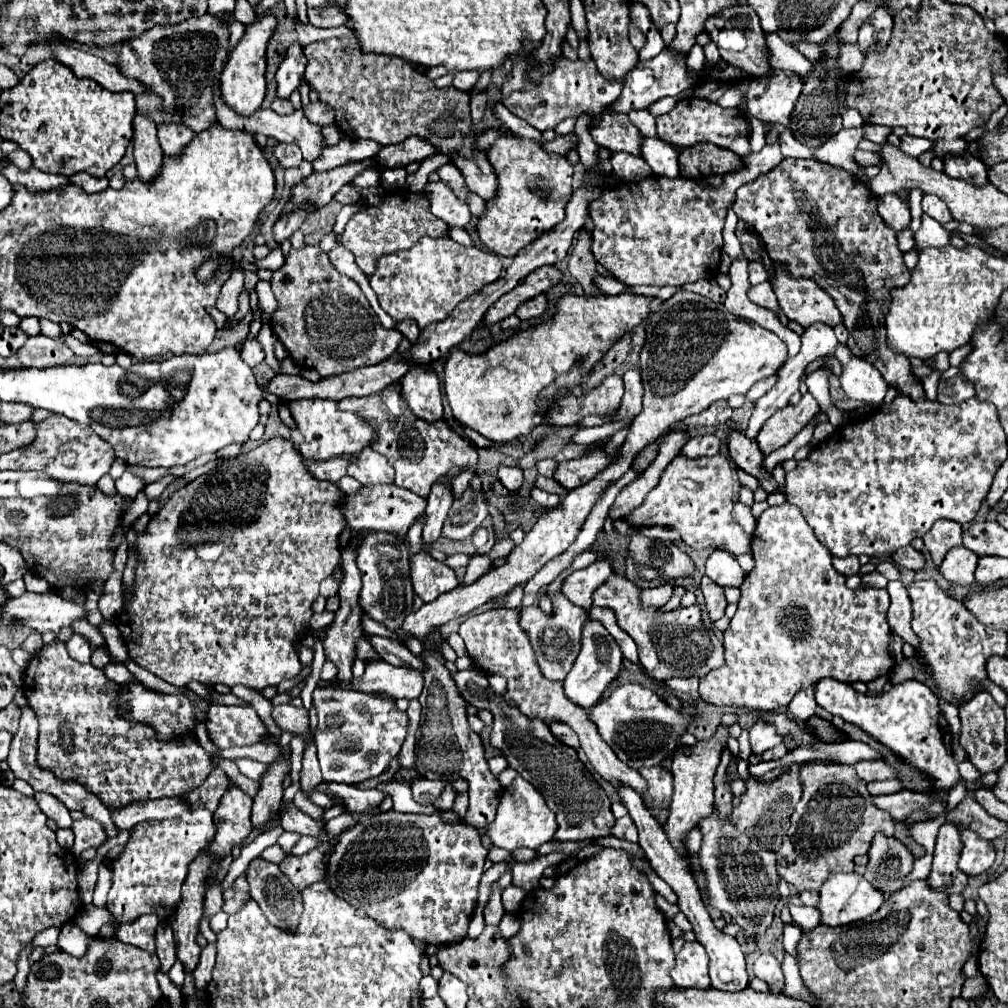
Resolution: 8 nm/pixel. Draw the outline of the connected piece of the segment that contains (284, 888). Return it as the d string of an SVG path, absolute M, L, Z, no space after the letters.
M254 858L246 870L250 880L250 896L258 902L260 910L272 926L294 932L302 914L302 894L286 876L282 876L278 864Z

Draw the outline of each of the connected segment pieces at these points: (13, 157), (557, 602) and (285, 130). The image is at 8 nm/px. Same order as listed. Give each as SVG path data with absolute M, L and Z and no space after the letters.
M16 148L14 152L8 154L8 160L12 164L18 164L18 168L32 168L30 164L30 156L26 156L26 152L22 152L22 148Z
M552 596L552 600L554 600L552 614L544 614L536 604L524 608L520 612L520 626L530 638L530 644L536 654L536 664L542 676L548 680L562 682L574 664L574 618L570 620L570 616L586 616L586 612L570 604L564 596Z
M216 80L214 82L214 106L216 106L216 116L218 116L218 122L224 126L224 128L232 128L232 130L244 130L244 132L250 132L250 134L264 134L268 138L274 138L278 142L294 142L300 146L302 154L304 154L304 160L312 162L314 158L318 158L318 152L324 150L324 142L322 142L322 134L320 134L320 126L318 124L312 124L306 120L306 116L302 114L302 110L296 110L288 116L278 116L276 112L270 112L270 110L256 110L254 114L250 116L242 116L242 114L236 114L220 96L220 82Z

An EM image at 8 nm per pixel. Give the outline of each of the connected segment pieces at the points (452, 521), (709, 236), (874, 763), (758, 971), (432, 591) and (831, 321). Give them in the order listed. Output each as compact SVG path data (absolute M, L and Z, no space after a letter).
M468 486L464 494L452 504L446 524L442 528L442 536L452 540L464 540L472 536L476 528L480 528L486 516L488 516L486 490L484 488L474 490Z
M766 144L760 152L752 152L742 158L742 168L722 176L722 186L702 186L692 178L666 178L648 176L638 182L614 182L604 190L604 198L590 202L590 216L594 220L592 254L600 266L604 266L616 280L626 286L654 284L654 286L682 286L696 280L712 280L718 276L718 264L722 254L722 228L728 214L728 206L736 200L736 190L756 180L760 174L770 172L784 160L778 144Z
M860 760L860 762L854 764L854 770L858 772L858 776L864 782L894 778L894 770L890 766L886 766L884 762L880 762L880 760Z
M770 950L760 952L760 958L754 962L754 974L756 974L756 978L760 978L768 984L770 992L784 992L782 966Z
M428 554L412 556L412 586L414 592L424 600L436 600L440 594L450 592L458 586L458 578L452 568L434 560Z
M774 262L774 268L772 268L772 274L768 278L768 282L772 284L772 290L776 292L776 298L778 298L778 304L780 304L780 310L784 312L784 316L792 322L798 322L800 326L808 328L810 324L814 322L822 322L822 324L828 324L828 326L836 326L842 322L842 316L832 300L830 294L826 294L814 280L810 278L794 278L788 268L784 268L780 262Z

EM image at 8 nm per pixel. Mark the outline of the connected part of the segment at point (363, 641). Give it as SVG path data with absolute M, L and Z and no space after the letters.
M359 638L356 643L356 657L360 658L362 662L372 662L372 660L380 660L375 650L370 648L368 638Z

